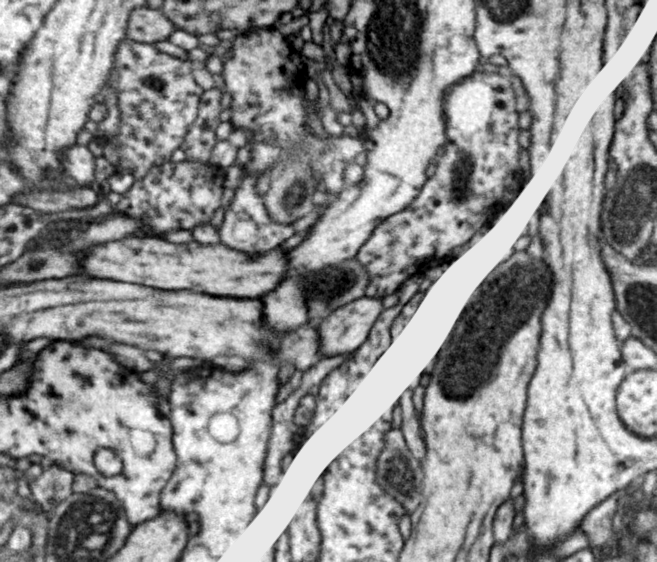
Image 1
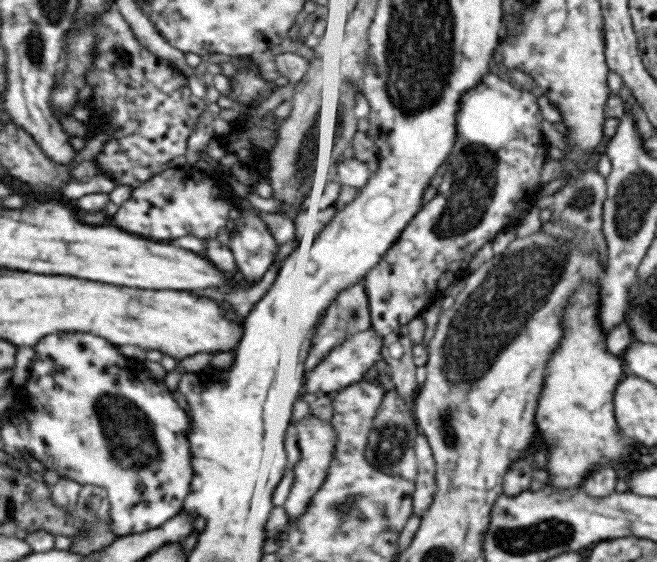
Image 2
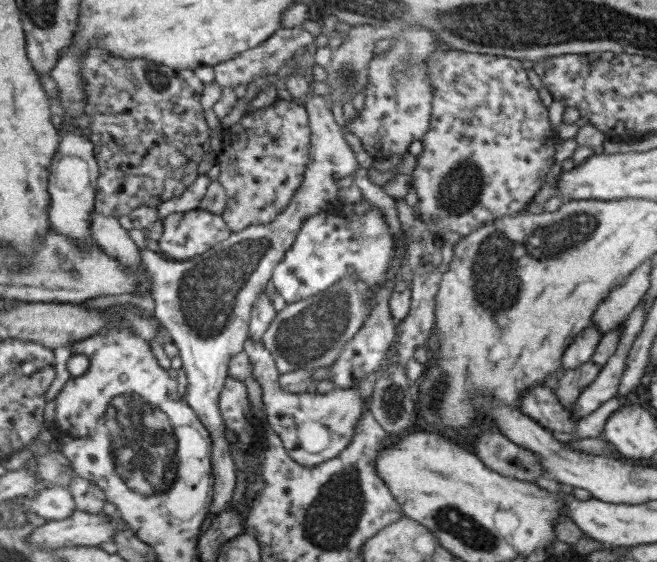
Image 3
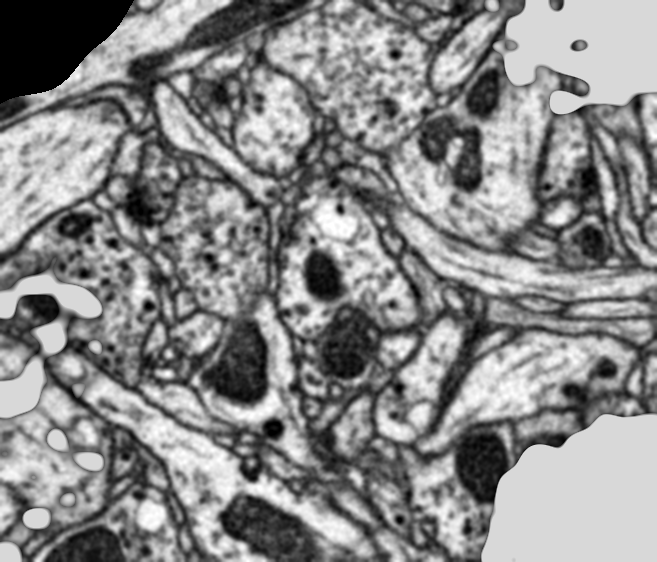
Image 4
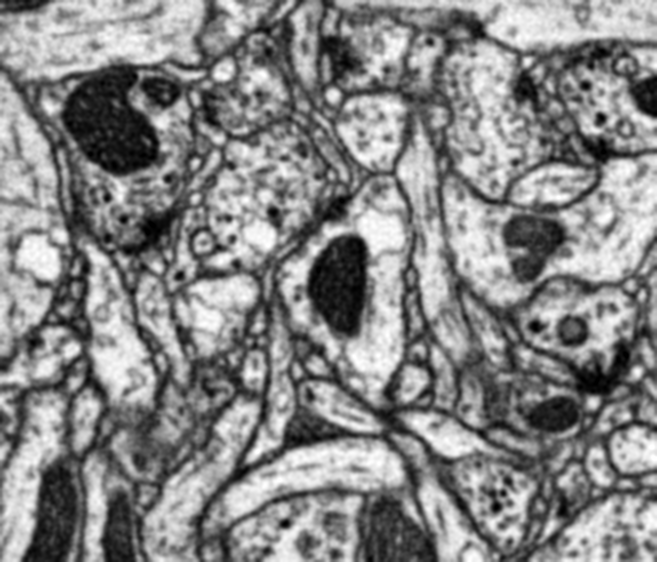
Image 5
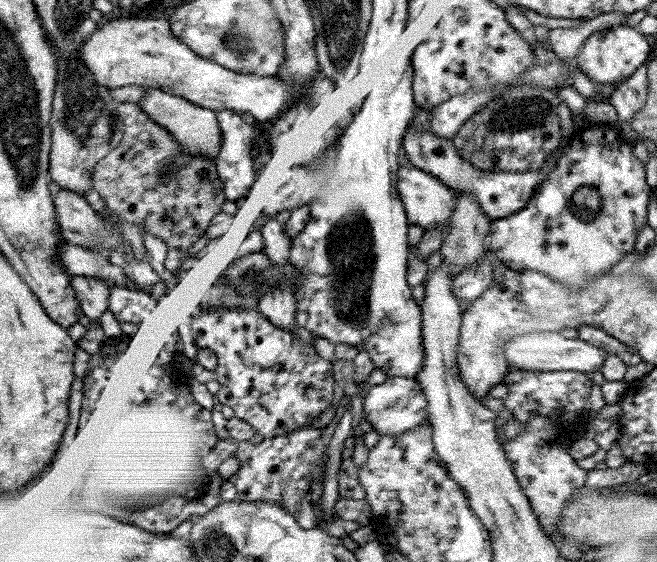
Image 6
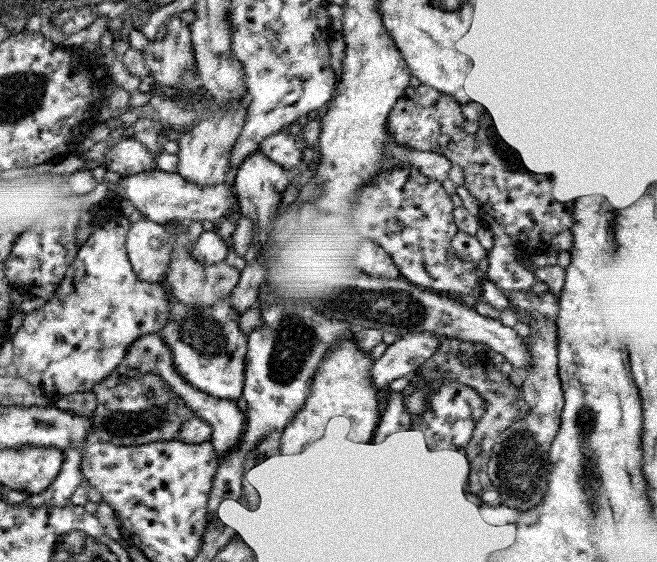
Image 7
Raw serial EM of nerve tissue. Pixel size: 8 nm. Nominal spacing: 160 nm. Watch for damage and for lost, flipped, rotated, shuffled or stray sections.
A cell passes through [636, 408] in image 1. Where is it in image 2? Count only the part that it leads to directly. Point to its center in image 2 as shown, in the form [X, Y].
[642, 415]

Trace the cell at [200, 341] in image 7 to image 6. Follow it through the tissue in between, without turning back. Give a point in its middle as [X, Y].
[426, 202]

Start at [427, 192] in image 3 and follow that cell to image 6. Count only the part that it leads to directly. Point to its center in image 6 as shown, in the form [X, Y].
[543, 397]

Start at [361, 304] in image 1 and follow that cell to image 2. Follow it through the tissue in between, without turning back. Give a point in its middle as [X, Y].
[346, 364]

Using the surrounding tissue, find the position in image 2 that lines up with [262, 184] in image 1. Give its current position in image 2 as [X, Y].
[264, 189]

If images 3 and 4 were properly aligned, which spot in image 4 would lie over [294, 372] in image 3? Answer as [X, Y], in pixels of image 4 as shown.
[361, 378]

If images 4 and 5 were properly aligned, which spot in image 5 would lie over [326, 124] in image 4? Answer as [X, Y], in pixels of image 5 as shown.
[425, 151]

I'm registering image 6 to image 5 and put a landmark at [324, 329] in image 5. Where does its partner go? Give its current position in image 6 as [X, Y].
[320, 246]

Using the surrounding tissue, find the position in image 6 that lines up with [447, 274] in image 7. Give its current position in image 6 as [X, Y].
[214, 324]

